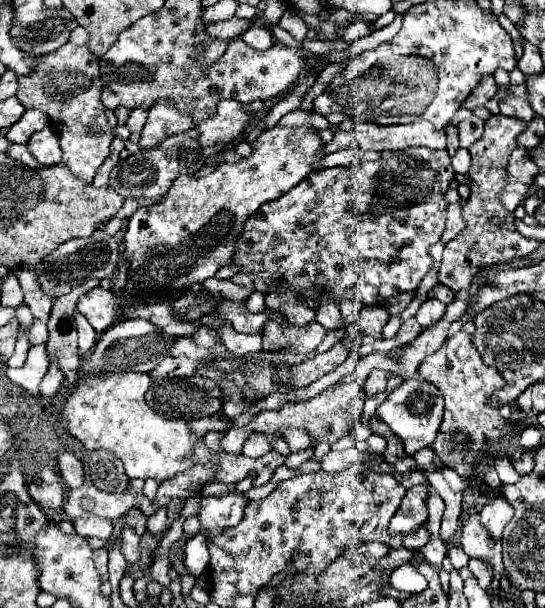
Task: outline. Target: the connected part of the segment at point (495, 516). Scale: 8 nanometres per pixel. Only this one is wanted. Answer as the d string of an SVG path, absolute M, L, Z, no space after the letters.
M498 497L492 499L488 505L484 505L480 515L482 515L484 529L494 537L494 541L498 541L502 537L504 527L514 517L514 507L510 507L510 503L506 503L504 497Z

